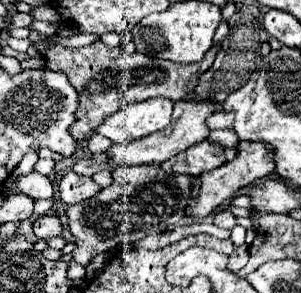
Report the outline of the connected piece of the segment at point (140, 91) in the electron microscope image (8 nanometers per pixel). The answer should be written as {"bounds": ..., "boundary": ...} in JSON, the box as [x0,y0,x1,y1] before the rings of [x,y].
{"bounds":[45,41,221,141],"boundary":[[[95,41],[87,47],[67,49],[63,45],[53,45],[45,55],[45,67],[57,71],[61,69],[67,73],[71,85],[79,93],[79,109],[77,121],[71,125],[71,133],[77,141],[89,137],[107,115],[119,111],[127,103],[139,103],[151,97],[167,97],[171,101],[179,101],[187,97],[193,87],[197,85],[199,75],[203,75],[211,65],[221,49],[221,43],[213,43],[213,47],[205,53],[199,63],[183,65],[165,59],[151,59],[141,53],[125,53],[121,47],[107,47],[101,41]]]}

